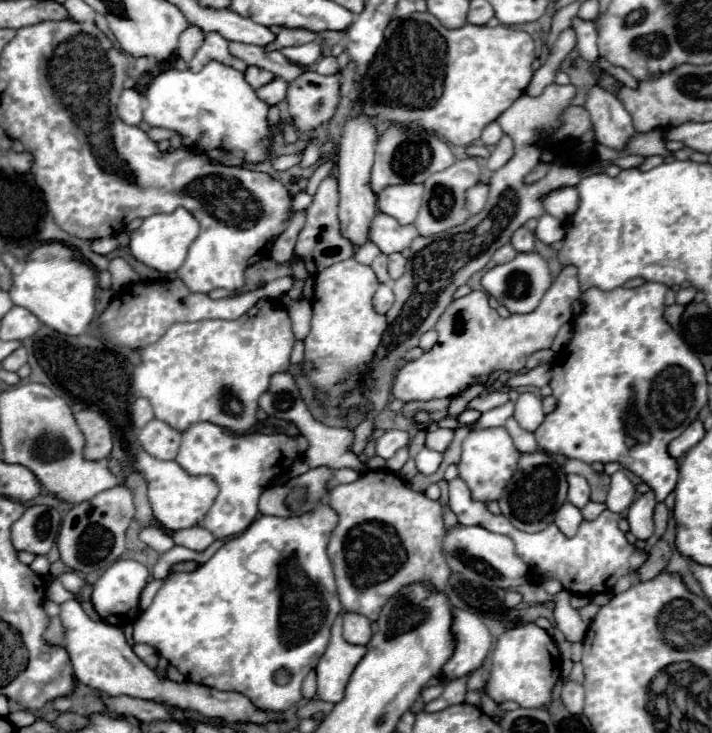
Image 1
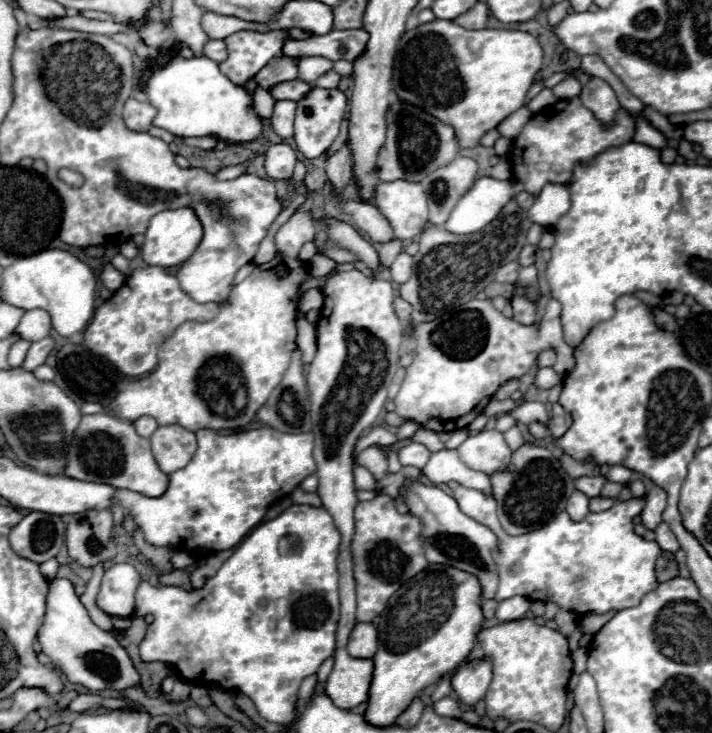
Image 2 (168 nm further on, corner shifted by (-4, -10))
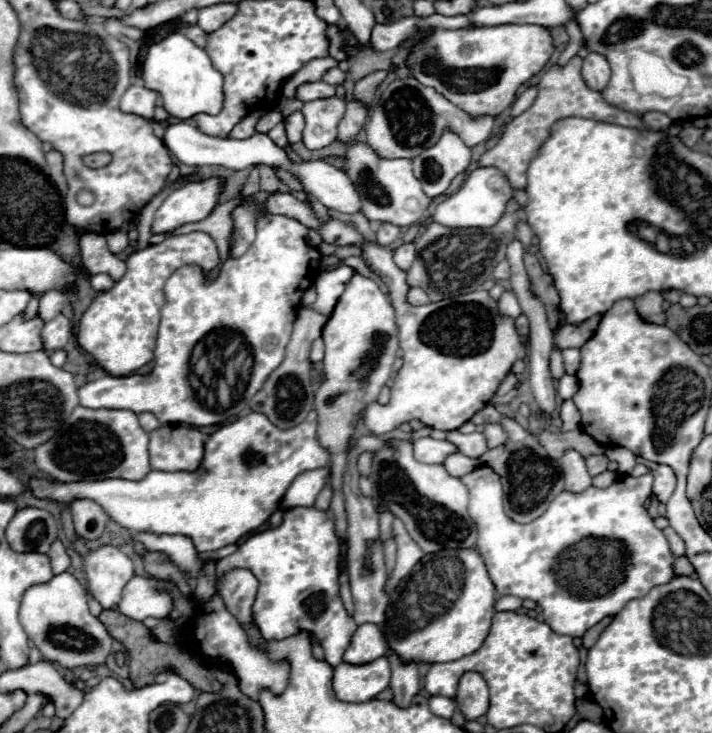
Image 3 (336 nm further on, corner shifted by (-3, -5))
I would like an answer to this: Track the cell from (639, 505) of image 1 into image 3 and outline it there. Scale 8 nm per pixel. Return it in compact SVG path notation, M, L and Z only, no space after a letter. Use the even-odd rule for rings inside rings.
M659 464L659 466L653 470L653 476L655 476L653 494L655 494L661 502L667 502L669 496L673 494L673 490L675 490L675 484L677 484L675 472L673 472L669 466Z

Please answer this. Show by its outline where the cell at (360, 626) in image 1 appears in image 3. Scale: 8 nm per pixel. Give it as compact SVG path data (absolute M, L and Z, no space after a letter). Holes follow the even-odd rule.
M361 624L353 634L351 646L347 648L343 662L347 664L369 664L387 654L385 640L375 624Z

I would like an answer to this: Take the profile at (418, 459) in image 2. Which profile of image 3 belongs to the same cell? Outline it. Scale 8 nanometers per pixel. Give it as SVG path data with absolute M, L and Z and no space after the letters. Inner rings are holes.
M435 438L415 440L415 458L425 464L443 464L445 458L453 452L459 452L459 448L447 440L435 440Z

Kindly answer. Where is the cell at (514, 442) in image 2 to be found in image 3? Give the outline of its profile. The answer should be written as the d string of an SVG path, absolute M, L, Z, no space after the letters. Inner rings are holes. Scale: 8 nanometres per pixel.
M487 424L483 428L483 434L487 438L487 446L489 448L495 448L495 446L499 446L499 444L505 442L505 430L499 424Z

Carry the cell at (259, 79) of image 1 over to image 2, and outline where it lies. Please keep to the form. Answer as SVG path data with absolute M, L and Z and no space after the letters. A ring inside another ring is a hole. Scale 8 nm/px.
M292 79L288 83L278 83L276 87L272 87L272 91L268 91L274 99L292 99L298 101L302 99L306 93L310 91L310 85L300 81L300 79Z

